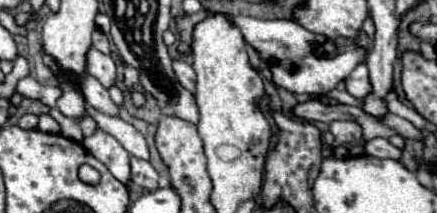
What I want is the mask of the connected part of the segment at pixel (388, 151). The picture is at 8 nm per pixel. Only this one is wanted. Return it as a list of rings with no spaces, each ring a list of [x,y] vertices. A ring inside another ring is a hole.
[[[387,138],[365,140],[365,152],[369,156],[375,156],[375,158],[393,158],[393,160],[397,160],[401,156],[401,150],[395,148],[393,144],[389,144]]]

